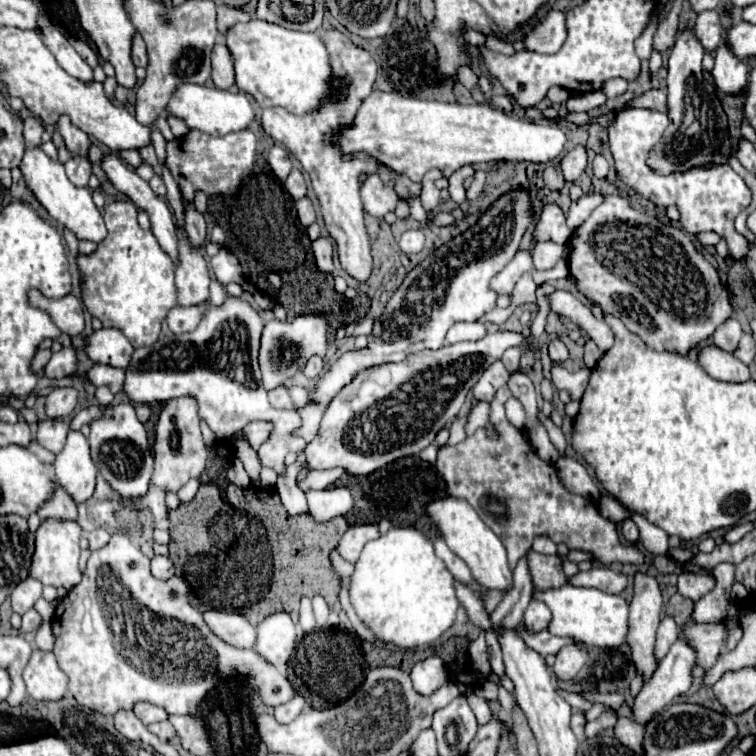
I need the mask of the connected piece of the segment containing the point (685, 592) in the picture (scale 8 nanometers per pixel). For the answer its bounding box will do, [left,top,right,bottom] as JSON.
[678,572,714,600]

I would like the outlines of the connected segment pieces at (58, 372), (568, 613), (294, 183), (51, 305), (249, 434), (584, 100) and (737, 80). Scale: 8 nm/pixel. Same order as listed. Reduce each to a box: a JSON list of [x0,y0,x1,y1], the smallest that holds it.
[[44,346,78,378],[534,584,628,648],[284,168,306,200],[30,292,84,336],[242,422,272,450],[566,92,606,112],[712,40,748,96]]

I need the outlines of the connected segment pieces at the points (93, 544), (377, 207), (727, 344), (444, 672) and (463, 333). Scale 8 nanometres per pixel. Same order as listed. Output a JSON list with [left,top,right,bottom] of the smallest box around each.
[[88,528,110,550],[360,174,396,218],[714,318,742,352],[410,656,448,694],[446,322,486,344]]

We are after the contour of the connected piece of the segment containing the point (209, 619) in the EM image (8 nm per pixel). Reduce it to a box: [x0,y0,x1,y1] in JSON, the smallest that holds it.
[204,610,256,650]

